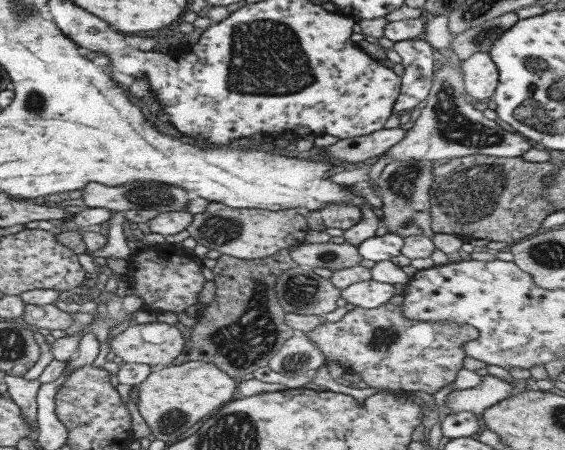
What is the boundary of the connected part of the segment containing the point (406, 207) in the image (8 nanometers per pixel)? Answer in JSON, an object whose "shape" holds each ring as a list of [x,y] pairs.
{"shape":[[[398,160],[387,164],[378,177],[378,188],[382,195],[383,219],[380,221],[388,228],[388,232],[400,237],[422,235],[432,238],[435,232],[431,229],[430,188],[435,182],[433,161],[430,160]]]}

